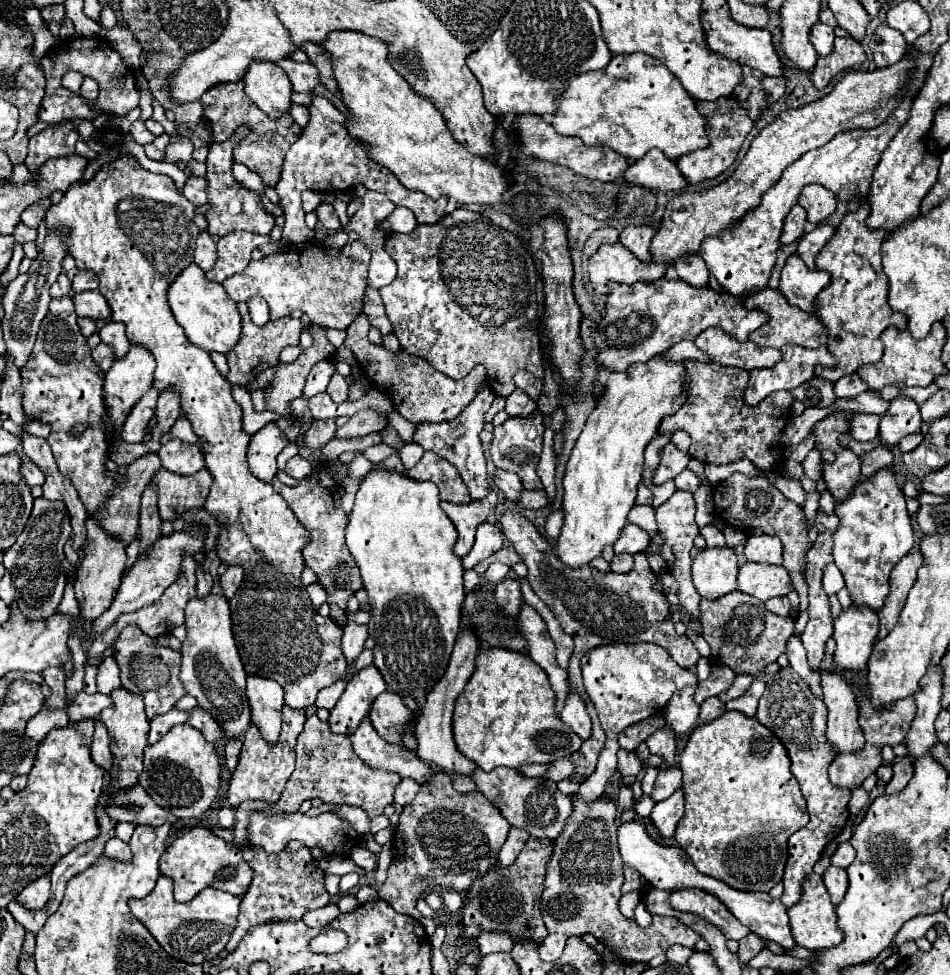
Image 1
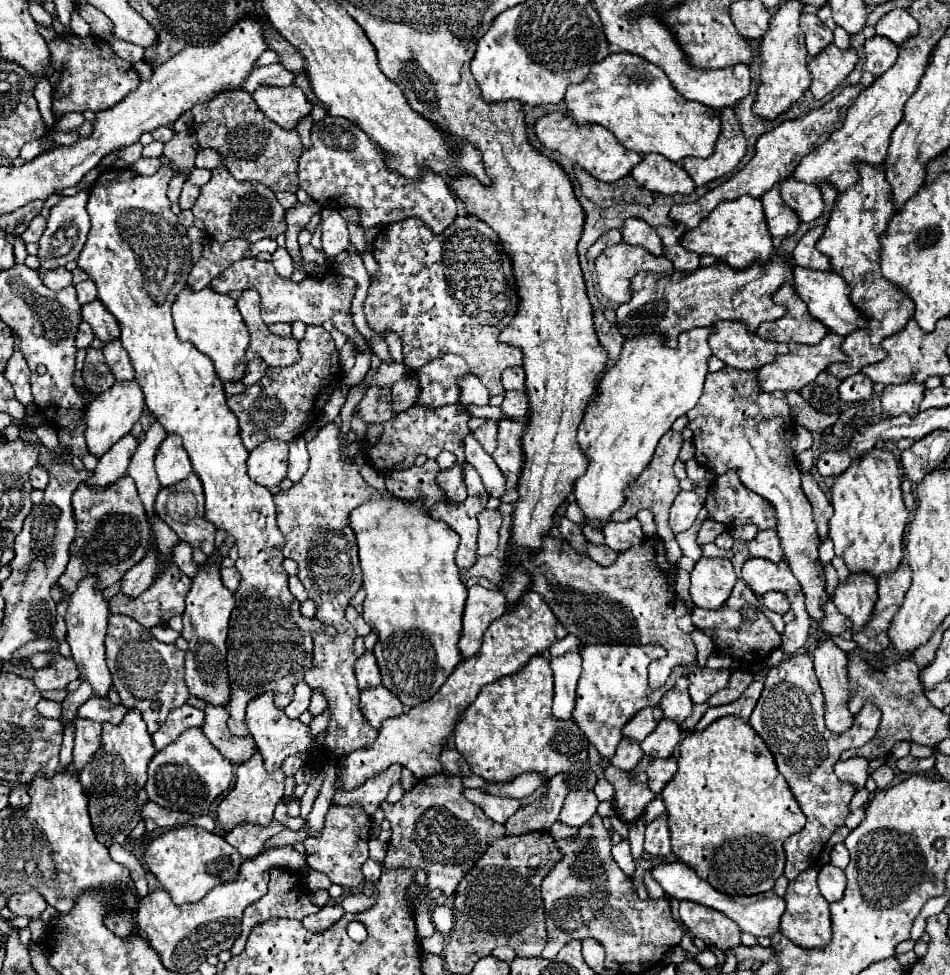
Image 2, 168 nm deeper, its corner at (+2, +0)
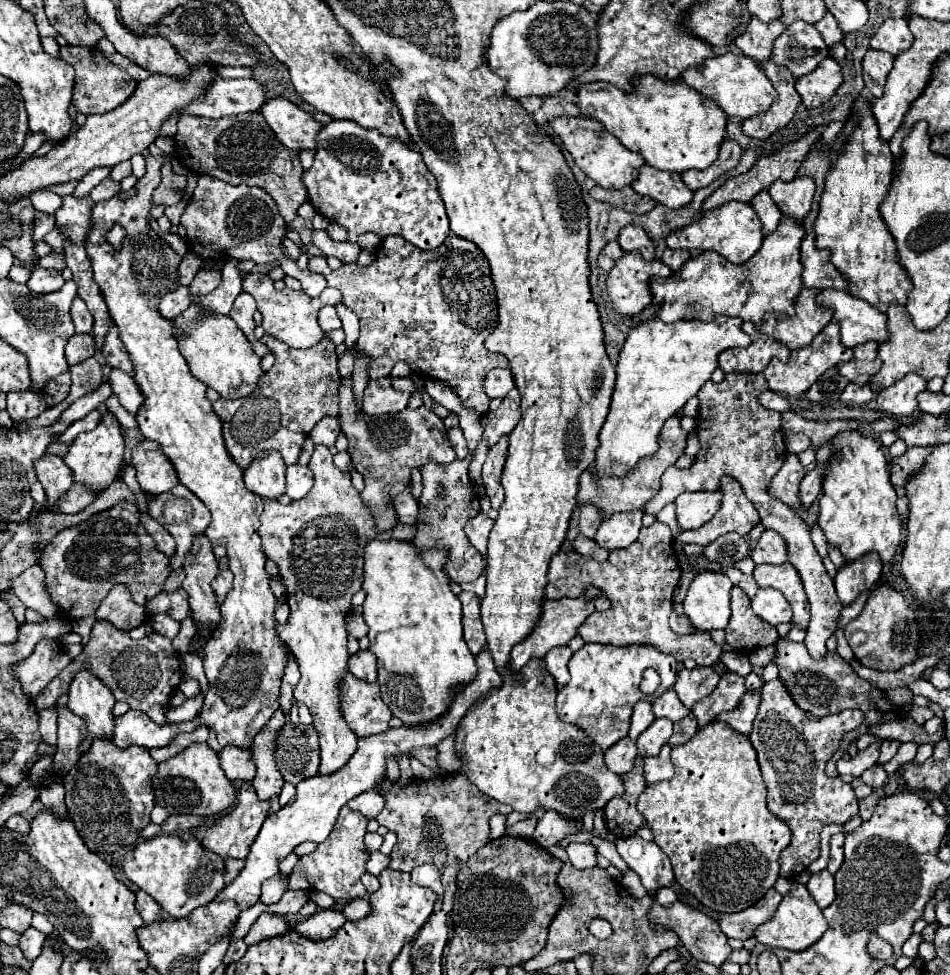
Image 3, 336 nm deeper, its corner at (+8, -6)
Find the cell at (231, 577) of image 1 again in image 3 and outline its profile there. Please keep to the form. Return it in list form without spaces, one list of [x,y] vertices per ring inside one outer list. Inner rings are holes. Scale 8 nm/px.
[[[224,568],[224,570],[218,572],[218,576],[216,576],[214,582],[212,582],[212,590],[214,590],[214,594],[218,596],[220,602],[222,602],[222,598],[226,596],[226,592],[230,590],[230,586],[232,586],[232,572]]]

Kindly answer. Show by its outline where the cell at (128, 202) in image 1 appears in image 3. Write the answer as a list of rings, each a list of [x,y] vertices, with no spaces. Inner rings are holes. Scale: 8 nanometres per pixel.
[[[148,154],[146,174],[138,180],[138,194],[134,198],[122,202],[114,196],[112,200],[98,202],[94,206],[94,228],[88,236],[86,250],[92,260],[94,280],[102,290],[114,324],[118,326],[118,336],[134,362],[134,380],[146,396],[144,406],[136,414],[140,432],[144,438],[162,446],[164,456],[170,458],[176,468],[180,484],[196,494],[210,510],[212,522],[204,534],[210,542],[226,540],[226,558],[228,568],[234,574],[234,582],[220,606],[222,620],[202,648],[204,672],[208,678],[202,712],[190,722],[158,726],[146,714],[128,710],[124,716],[116,718],[114,744],[118,748],[128,748],[130,744],[144,746],[146,750],[164,748],[178,732],[192,732],[198,726],[208,726],[216,732],[222,748],[236,746],[248,750],[254,734],[258,734],[278,710],[280,682],[288,654],[274,630],[276,598],[270,590],[270,576],[264,570],[266,556],[258,536],[264,502],[244,486],[242,470],[226,452],[222,422],[214,416],[212,402],[204,396],[206,386],[190,374],[190,368],[178,350],[172,324],[164,320],[156,308],[168,294],[166,286],[178,278],[178,264],[182,260],[148,224],[152,192],[160,184],[160,168],[170,160],[170,154]],[[114,222],[122,224],[126,230],[126,240],[120,252],[106,242],[106,232]]]

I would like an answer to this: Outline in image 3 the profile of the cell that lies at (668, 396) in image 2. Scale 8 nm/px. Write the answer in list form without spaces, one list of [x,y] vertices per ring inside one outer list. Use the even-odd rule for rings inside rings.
[[[718,316],[712,322],[676,320],[664,328],[662,320],[654,318],[632,326],[620,350],[610,414],[600,432],[600,448],[594,462],[596,476],[624,478],[640,458],[654,454],[666,418],[678,414],[710,380],[718,368],[718,354],[748,344],[750,336],[744,334],[742,320],[728,316]]]

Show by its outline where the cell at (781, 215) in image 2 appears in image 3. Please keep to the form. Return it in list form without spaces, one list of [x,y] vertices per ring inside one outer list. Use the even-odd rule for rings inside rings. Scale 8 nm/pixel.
[[[762,190],[760,194],[756,194],[756,196],[750,200],[750,206],[752,206],[752,208],[756,210],[756,214],[760,216],[766,234],[770,234],[774,228],[778,228],[778,224],[780,224],[780,220],[782,220],[782,212],[778,210],[778,206],[774,204],[774,200],[770,198],[768,190]]]

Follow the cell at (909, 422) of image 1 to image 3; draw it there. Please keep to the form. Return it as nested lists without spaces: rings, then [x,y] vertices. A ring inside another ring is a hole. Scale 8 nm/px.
[[[906,374],[902,380],[894,382],[878,394],[878,408],[894,416],[910,416],[918,408],[916,394],[926,390],[926,382],[928,380],[924,380],[920,374]]]

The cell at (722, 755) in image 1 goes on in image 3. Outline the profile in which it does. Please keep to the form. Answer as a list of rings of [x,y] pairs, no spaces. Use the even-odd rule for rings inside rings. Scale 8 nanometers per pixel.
[[[712,722],[712,724],[704,726],[704,728],[698,728],[694,738],[690,738],[690,742],[672,748],[672,764],[674,764],[674,776],[670,780],[666,780],[666,782],[656,782],[656,784],[646,786],[646,790],[638,798],[638,806],[636,808],[644,816],[644,822],[648,824],[648,828],[652,830],[654,842],[672,860],[676,882],[686,892],[690,892],[706,910],[716,912],[716,914],[726,914],[726,912],[732,914],[732,912],[740,912],[740,910],[746,910],[746,908],[754,906],[754,902],[758,902],[758,898],[762,898],[766,894],[766,890],[770,890],[774,886],[774,882],[778,880],[778,856],[790,844],[790,830],[788,830],[788,826],[784,822],[780,822],[766,808],[766,784],[762,780],[762,774],[760,774],[760,768],[758,768],[758,760],[756,760],[756,752],[752,748],[750,740],[746,736],[738,734],[736,730],[732,730],[726,722]]]

